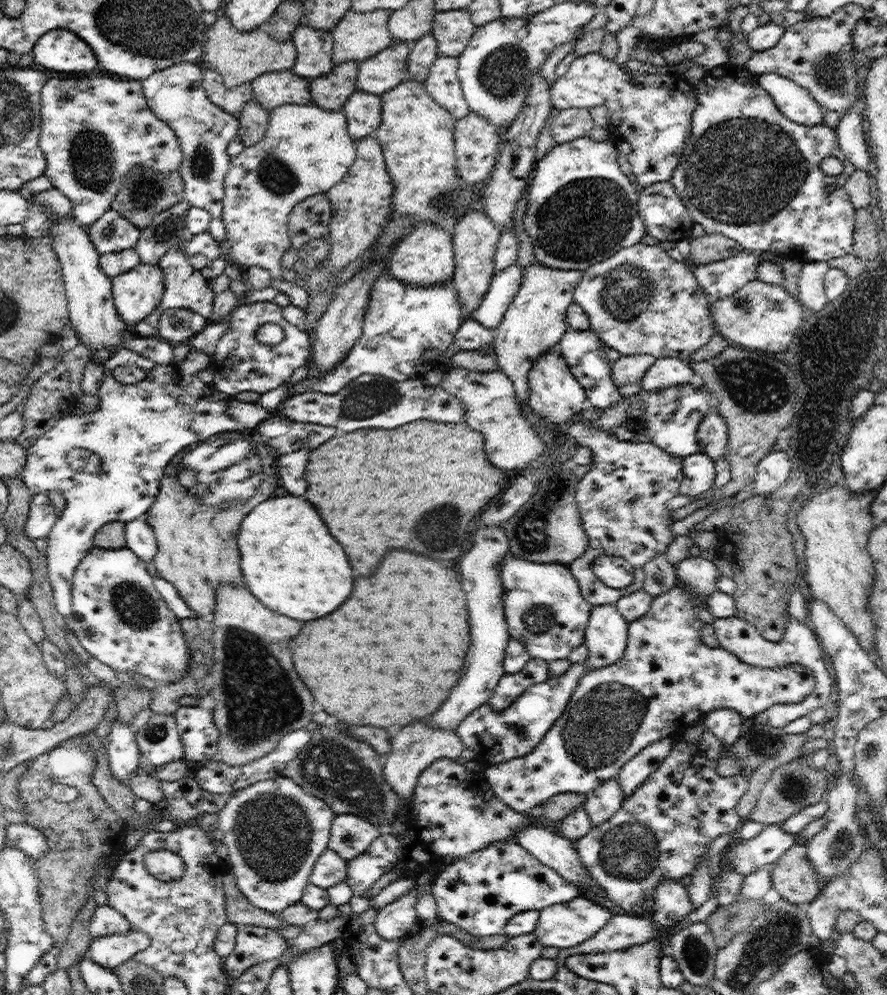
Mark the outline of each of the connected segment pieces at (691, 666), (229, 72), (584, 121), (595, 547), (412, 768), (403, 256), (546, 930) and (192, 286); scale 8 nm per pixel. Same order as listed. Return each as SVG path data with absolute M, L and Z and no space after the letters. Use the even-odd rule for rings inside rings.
M689 555L686 559L679 562L676 566L677 570L677 585L665 592L660 596L653 597L652 604L649 611L637 618L635 621L629 623L629 635L627 638L627 645L624 654L619 657L616 662L613 662L608 666L601 666L599 669L587 670L578 681L575 686L575 691L571 694L570 700L562 713L562 716L554 723L552 728L548 730L548 733L544 735L542 741L536 745L536 749L526 757L518 757L512 759L512 761L504 762L502 765L490 765L485 766L482 769L482 774L486 778L487 784L490 786L495 796L504 802L512 810L524 814L530 814L534 807L541 803L548 801L548 799L554 797L559 793L579 793L586 796L590 795L598 787L602 787L602 784L606 780L612 780L617 778L620 770L624 767L626 762L629 762L632 758L636 757L641 751L644 751L646 747L653 743L658 743L670 735L680 735L687 729L696 724L696 722L702 720L704 715L708 714L711 710L717 708L730 708L736 712L739 712L744 718L750 718L754 714L758 714L767 708L773 707L777 704L784 703L799 703L802 702L811 692L815 685L815 676L811 666L802 665L800 663L792 663L780 666L762 666L752 665L747 662L742 662L737 656L730 654L726 649L718 646L712 648L706 646L702 642L700 629L702 625L712 624L716 620L707 609L707 598L714 592L715 582L717 581L720 571L713 560L707 560L700 556L693 557Z
M226 14L217 17L216 22L207 27L205 36L206 43L199 63L217 70L222 77L223 85L228 89L252 82L264 73L290 70L297 57L292 41L276 42L268 34L266 27L256 27L249 31L236 30Z
M584 107L561 110L551 124L552 134L557 144L586 137L594 126L590 111Z
M580 416L569 422L567 435L574 437L578 446L588 446L592 450L592 461L588 472L579 479L576 491L576 500L580 511L582 528L588 535L588 548L586 552L576 558L568 566L572 574L579 582L583 597L591 605L614 605L620 598L644 586L644 565L650 562L657 554L665 552L668 545L674 540L675 534L670 530L672 527L672 511L666 509L666 502L680 493L683 479L683 458L671 455L651 441L636 443L634 440L619 440L616 434L598 430L591 426L590 421L585 421ZM634 497L640 497L639 501L632 503ZM608 555L625 558L631 563L635 572L634 582L622 589L615 589L604 585L601 579L594 576L591 562L597 556Z
M418 722L410 728L400 728L398 734L392 738L391 744L391 752L383 765L383 774L392 791L402 798L405 804L412 800L418 777L432 765L432 762L442 757L456 759L466 749L454 730L436 730L436 727L430 726L428 722Z
M430 223L413 228L401 239L390 255L388 272L392 278L410 286L440 286L444 282L452 281L455 270L454 258L451 234L446 229Z
M581 894L571 901L547 906L539 911L539 919L533 933L544 946L556 946L560 949L572 948L581 945L587 938L592 938L592 935L602 929L612 915L614 914L610 909L590 901Z
M190 235L187 238L181 238L172 249L169 249L164 257L160 259L160 269L164 273L164 294L160 305L154 309L150 316L146 317L144 321L135 324L131 330L135 335L142 337L158 336L158 321L160 316L167 309L187 309L200 314L203 318L210 320L212 317L213 302L215 301L215 292L212 286L208 286L208 279L204 278L201 270L194 269L188 263L188 257L184 253L184 242L190 242Z

